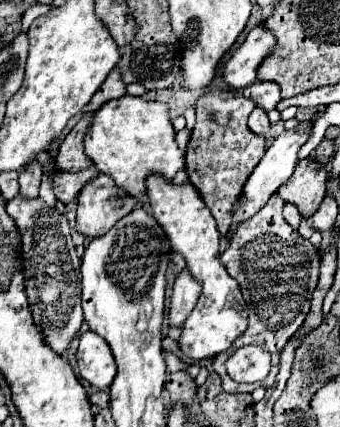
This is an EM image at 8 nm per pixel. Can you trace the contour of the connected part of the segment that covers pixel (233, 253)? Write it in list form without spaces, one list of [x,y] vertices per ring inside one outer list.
[[[274,193],[254,217],[242,221],[234,235],[230,237],[230,245],[222,253],[222,263],[228,269],[230,277],[234,277],[244,293],[248,305],[248,329],[244,331],[238,341],[234,341],[234,349],[244,345],[258,345],[272,355],[272,369],[268,377],[260,383],[244,385],[234,383],[228,377],[224,363],[232,353],[220,353],[214,357],[214,371],[222,377],[222,387],[226,393],[252,393],[256,387],[270,387],[278,373],[278,361],[284,345],[290,337],[302,327],[306,313],[310,311],[310,297],[318,285],[318,269],[320,269],[320,255],[316,247],[306,241],[286,219],[282,217],[282,197]]]

